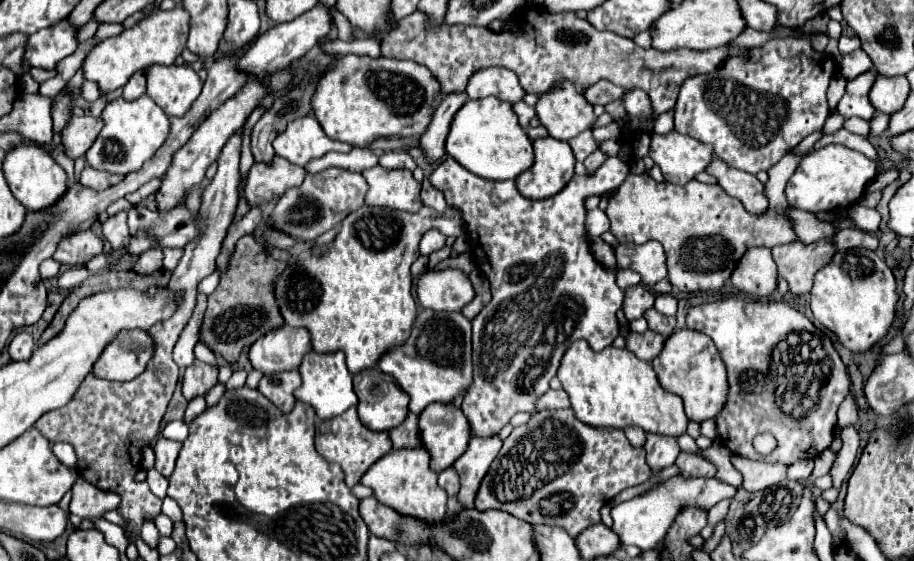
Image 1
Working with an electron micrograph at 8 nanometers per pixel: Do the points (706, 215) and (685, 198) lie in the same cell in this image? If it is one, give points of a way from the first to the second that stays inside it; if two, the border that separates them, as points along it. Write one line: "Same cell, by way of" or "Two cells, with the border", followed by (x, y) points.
Same cell, by way of (696, 206)

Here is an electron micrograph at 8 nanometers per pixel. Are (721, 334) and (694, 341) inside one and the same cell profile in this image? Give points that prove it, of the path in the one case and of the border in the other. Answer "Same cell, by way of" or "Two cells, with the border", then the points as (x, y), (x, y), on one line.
Two cells, with the border (687, 327), (690, 330), (695, 330), (709, 336), (714, 341), (720, 358), (724, 361), (726, 367), (728, 389)

